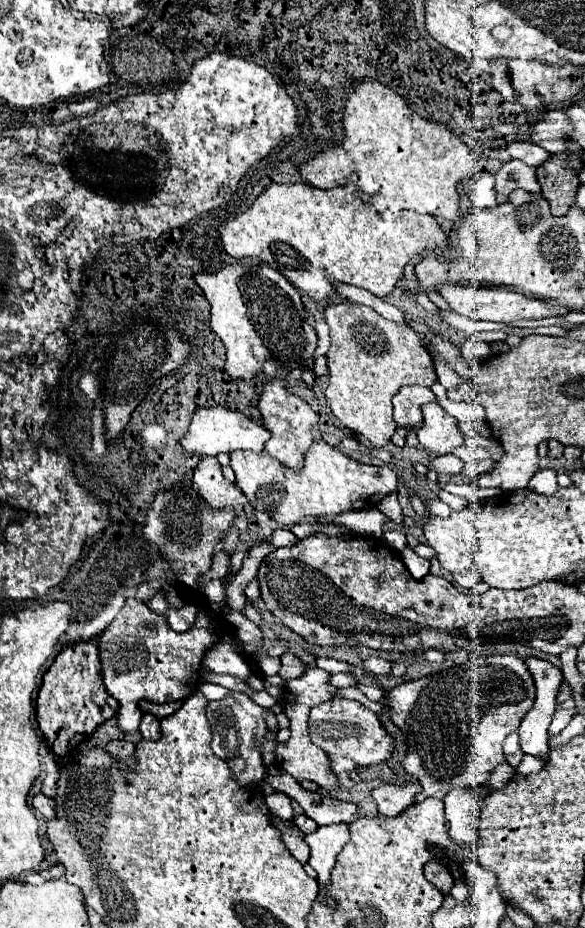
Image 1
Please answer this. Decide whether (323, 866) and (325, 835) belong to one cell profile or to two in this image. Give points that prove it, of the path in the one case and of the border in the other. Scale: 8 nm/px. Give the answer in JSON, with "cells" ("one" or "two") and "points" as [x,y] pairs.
{"cells":"one","points":[[329,851]]}

